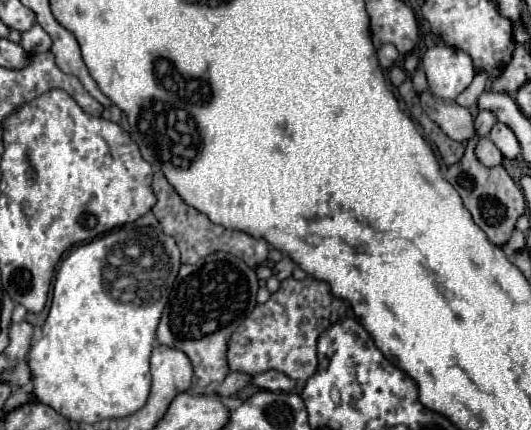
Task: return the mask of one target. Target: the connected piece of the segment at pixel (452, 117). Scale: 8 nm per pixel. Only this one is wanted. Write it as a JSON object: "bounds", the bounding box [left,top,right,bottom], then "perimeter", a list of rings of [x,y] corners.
{"bounds":[420,92,476,142],"perimeter":[[[430,92],[420,94],[422,110],[452,138],[458,142],[468,142],[470,138],[476,138],[474,120],[468,108],[462,108],[458,104],[446,104],[436,100]]]}

